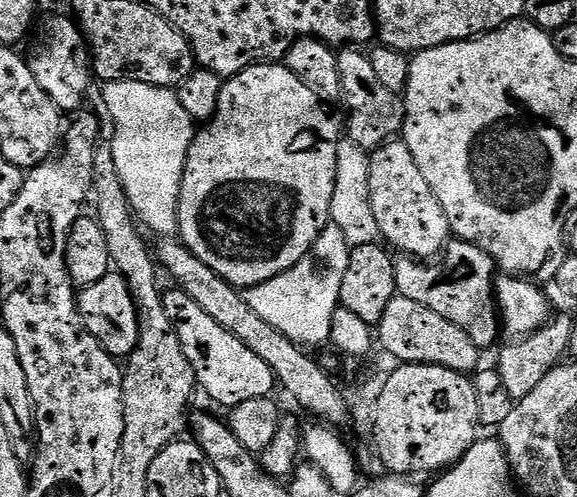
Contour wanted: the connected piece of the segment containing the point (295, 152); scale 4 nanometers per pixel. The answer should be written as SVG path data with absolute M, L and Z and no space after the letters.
M268 62L265 64L253 64L250 68L241 70L230 78L224 79L221 98L217 102L215 116L206 121L196 131L195 140L191 143L191 149L185 162L183 171L183 182L179 191L179 230L178 237L183 241L191 253L209 270L213 270L225 282L229 282L234 288L246 290L269 282L277 278L285 270L293 265L300 264L302 260L308 259L311 247L320 243L325 229L331 218L331 207L333 206L333 192L335 190L335 179L337 178L337 152L339 141L344 139L345 128L335 116L326 112L324 101L319 100L317 94L293 74L293 70L287 68L283 62Z

